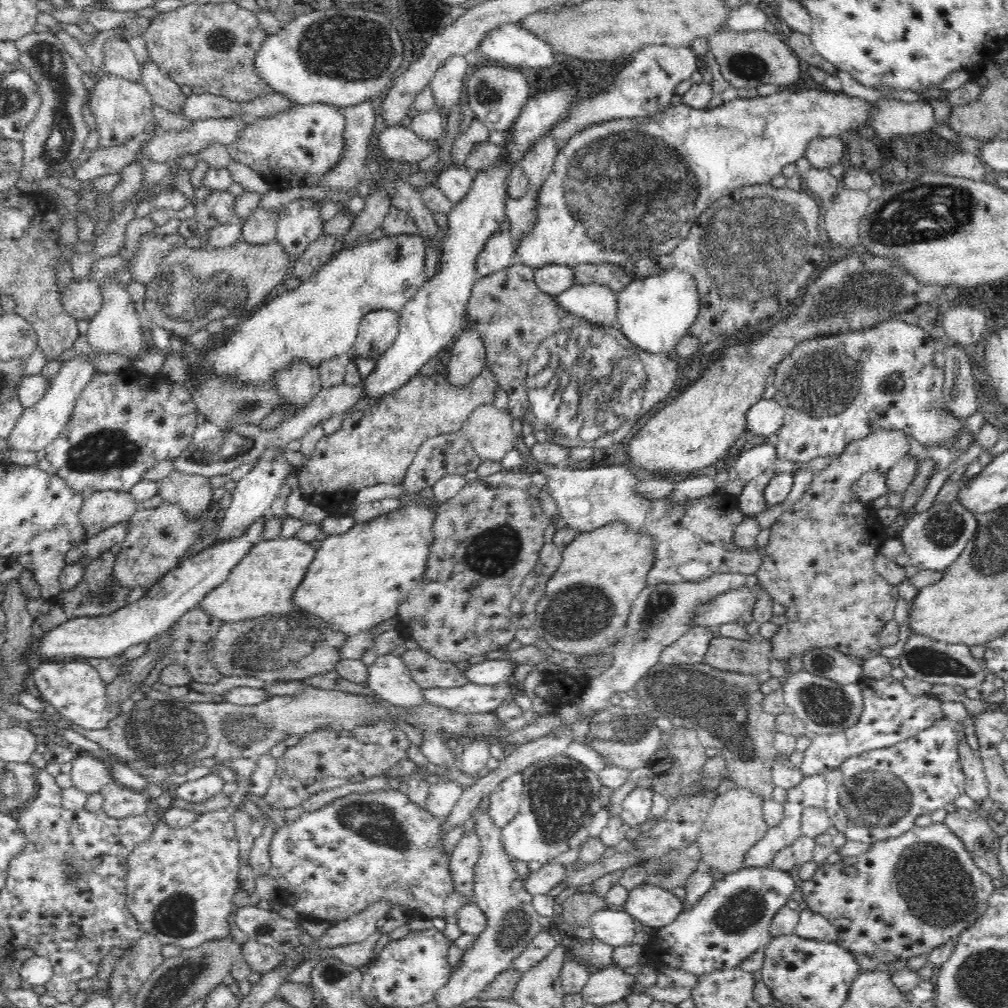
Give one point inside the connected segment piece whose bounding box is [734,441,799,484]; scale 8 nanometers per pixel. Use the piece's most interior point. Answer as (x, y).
(754, 461)

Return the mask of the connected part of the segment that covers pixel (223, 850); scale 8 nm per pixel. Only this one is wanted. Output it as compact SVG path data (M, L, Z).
M229 809L202 814L184 828L170 828L160 817L154 822L154 832L128 855L126 902L146 933L153 934L163 945L173 944L183 949L196 948L208 940L230 935L228 916L234 894L238 891L239 842Z

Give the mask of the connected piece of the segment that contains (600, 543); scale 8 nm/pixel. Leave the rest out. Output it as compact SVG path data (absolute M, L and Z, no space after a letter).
M624 522L581 532L563 551L562 563L547 583L531 627L550 647L576 657L610 649L620 637L632 603L646 588L654 564L653 537L632 531Z

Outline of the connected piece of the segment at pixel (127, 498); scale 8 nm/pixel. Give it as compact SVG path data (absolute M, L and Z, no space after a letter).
M100 491L84 498L80 519L86 530L85 542L111 526L130 521L140 507L130 492Z

